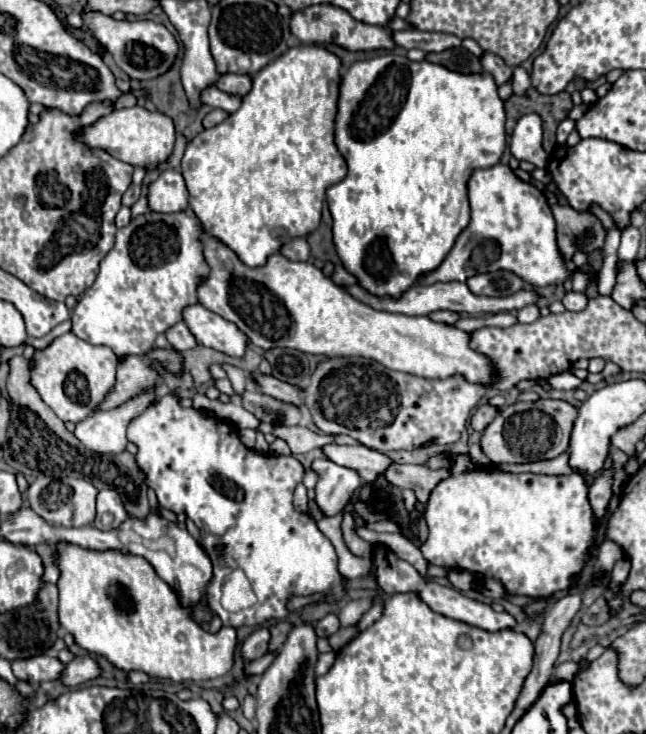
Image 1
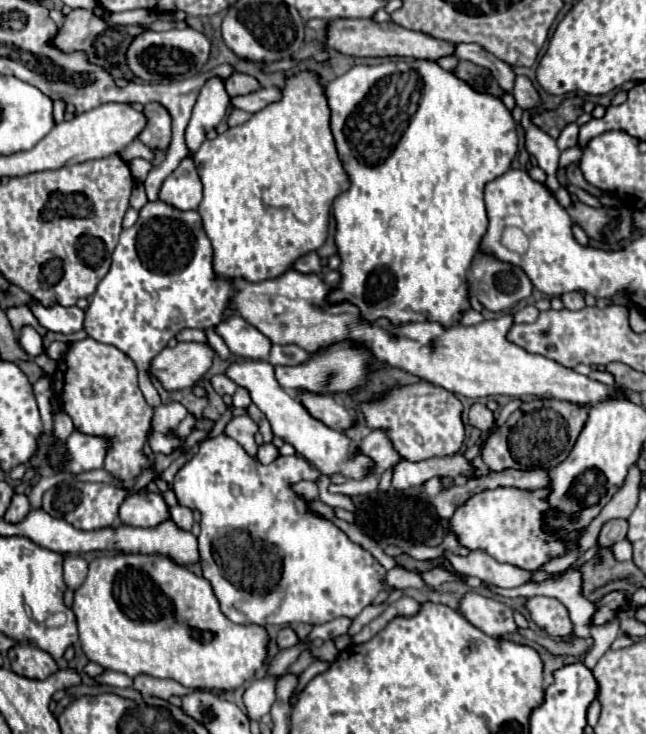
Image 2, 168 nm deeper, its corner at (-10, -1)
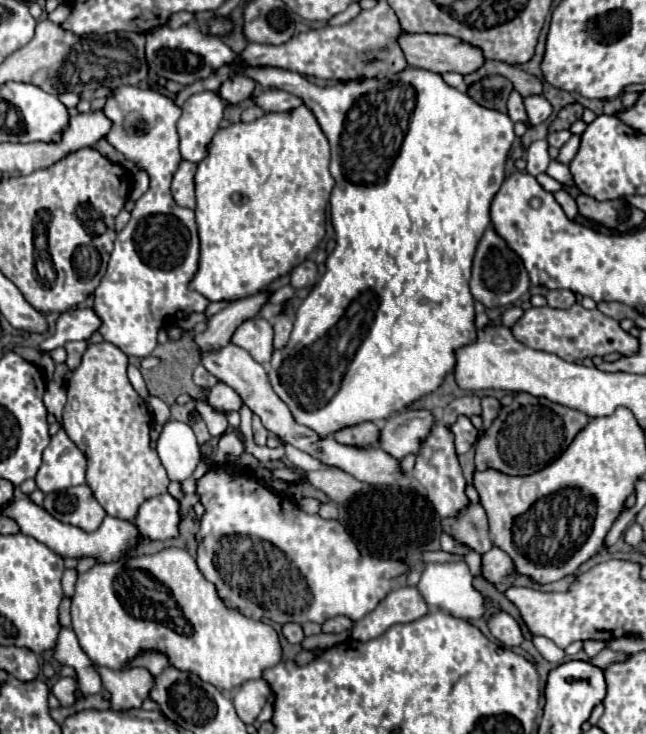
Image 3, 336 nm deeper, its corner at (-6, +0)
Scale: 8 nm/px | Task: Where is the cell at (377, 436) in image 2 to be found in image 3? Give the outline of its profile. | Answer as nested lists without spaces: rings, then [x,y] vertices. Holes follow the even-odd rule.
[[[405,409],[387,419],[387,425],[381,429],[379,445],[395,459],[403,459],[421,449],[433,423],[435,415],[429,409]]]

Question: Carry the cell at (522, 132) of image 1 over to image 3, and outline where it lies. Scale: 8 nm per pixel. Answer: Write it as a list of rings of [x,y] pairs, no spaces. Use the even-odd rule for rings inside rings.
[[[535,141],[531,143],[531,147],[527,149],[527,173],[529,175],[539,175],[539,173],[545,173],[551,157],[547,153],[547,141]]]

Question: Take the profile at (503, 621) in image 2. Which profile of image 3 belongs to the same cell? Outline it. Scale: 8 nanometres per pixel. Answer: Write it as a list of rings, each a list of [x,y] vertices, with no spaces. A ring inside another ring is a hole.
[[[499,611],[489,619],[491,635],[505,647],[517,647],[523,643],[523,633],[519,629],[519,623],[505,611]]]

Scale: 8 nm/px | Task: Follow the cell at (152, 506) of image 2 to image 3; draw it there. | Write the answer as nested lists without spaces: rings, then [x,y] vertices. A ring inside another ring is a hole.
[[[169,493],[157,495],[145,501],[135,517],[135,525],[141,533],[149,539],[171,539],[179,537],[179,523],[181,523],[181,505]]]

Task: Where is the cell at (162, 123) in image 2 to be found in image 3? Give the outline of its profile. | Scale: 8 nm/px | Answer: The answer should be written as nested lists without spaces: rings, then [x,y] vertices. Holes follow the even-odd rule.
[[[133,85],[119,87],[111,93],[103,107],[105,117],[113,123],[111,133],[107,133],[107,141],[127,159],[137,163],[139,169],[147,171],[149,175],[149,189],[135,201],[135,209],[131,211],[131,219],[127,227],[117,233],[115,247],[111,253],[111,261],[107,267],[101,285],[95,289],[95,311],[101,317],[103,325],[99,333],[105,341],[117,345],[125,355],[147,357],[157,345],[157,331],[171,323],[179,323],[181,319],[189,317],[191,313],[203,313],[209,301],[189,289],[189,281],[197,271],[199,265],[199,237],[195,225],[195,213],[191,209],[179,207],[169,191],[173,173],[177,171],[179,163],[183,161],[179,155],[179,135],[177,135],[177,119],[181,107],[175,105],[171,97],[165,97],[151,89],[139,89]]]

